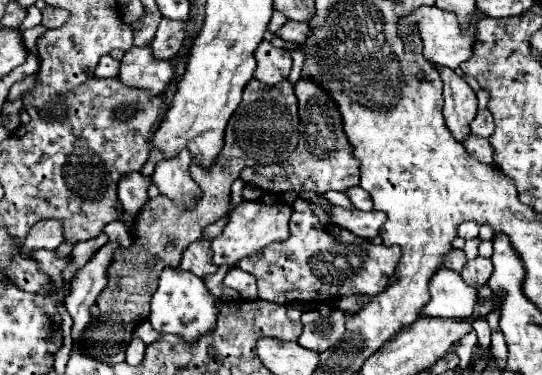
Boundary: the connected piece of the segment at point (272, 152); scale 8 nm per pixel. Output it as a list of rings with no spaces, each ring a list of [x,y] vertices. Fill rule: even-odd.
[[[255,80],[245,86],[243,102],[231,116],[225,130],[225,144],[215,164],[203,168],[199,162],[191,162],[191,178],[199,188],[203,188],[203,196],[199,196],[199,204],[195,208],[179,208],[171,204],[167,196],[157,196],[149,200],[141,214],[137,216],[135,228],[131,232],[133,246],[115,252],[113,264],[109,268],[109,286],[97,300],[101,308],[101,316],[91,322],[85,330],[85,342],[103,342],[103,344],[127,344],[133,336],[133,330],[143,324],[149,316],[151,296],[155,294],[159,274],[165,266],[179,266],[183,250],[201,238],[205,226],[217,222],[229,208],[231,184],[239,176],[245,166],[257,164],[275,164],[285,162],[289,154],[297,146],[299,134],[299,114],[297,114],[297,98],[293,94],[293,84],[283,80],[277,86],[261,86],[255,90]]]

